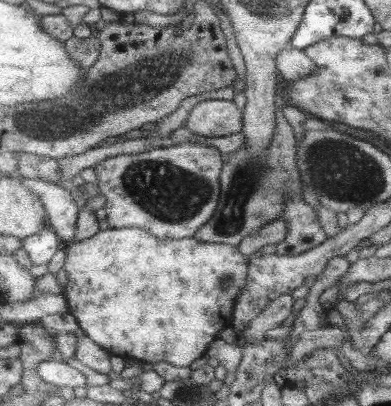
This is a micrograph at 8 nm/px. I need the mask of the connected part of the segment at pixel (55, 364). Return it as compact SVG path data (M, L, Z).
M57 359L41 362L38 365L38 372L46 382L55 384L58 387L71 386L75 389L83 386L88 388L86 374L67 364L66 359L63 362Z

